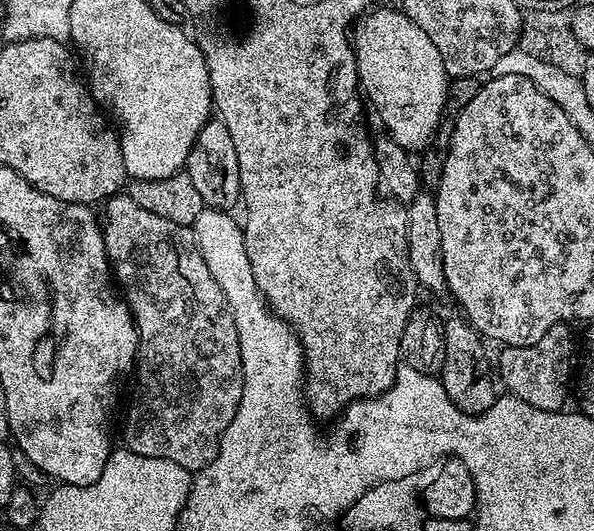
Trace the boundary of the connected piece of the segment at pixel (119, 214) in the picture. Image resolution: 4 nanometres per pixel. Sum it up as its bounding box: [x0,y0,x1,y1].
[103,194,243,474]

